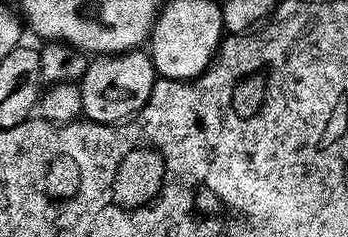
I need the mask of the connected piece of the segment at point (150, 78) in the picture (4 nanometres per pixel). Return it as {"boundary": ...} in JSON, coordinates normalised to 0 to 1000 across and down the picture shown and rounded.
{"boundary":[[[405,203],[270,241],[227,350],[239,405],[233,477],[253,511],[293,523],[345,523],[379,502],[428,435],[454,325],[440,249]]]}

